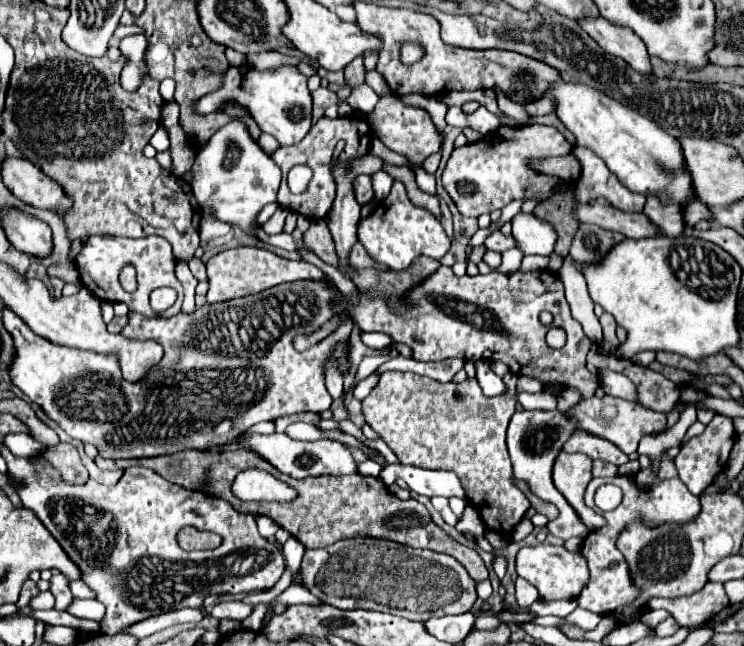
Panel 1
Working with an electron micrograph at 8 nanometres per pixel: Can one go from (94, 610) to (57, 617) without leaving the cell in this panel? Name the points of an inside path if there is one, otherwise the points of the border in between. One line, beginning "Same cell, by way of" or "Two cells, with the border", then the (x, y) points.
Two cells, with the border (65, 610), (66, 612), (68, 612), (68, 614), (76, 616), (76, 618), (82, 618), (86, 620), (93, 620), (99, 622)

